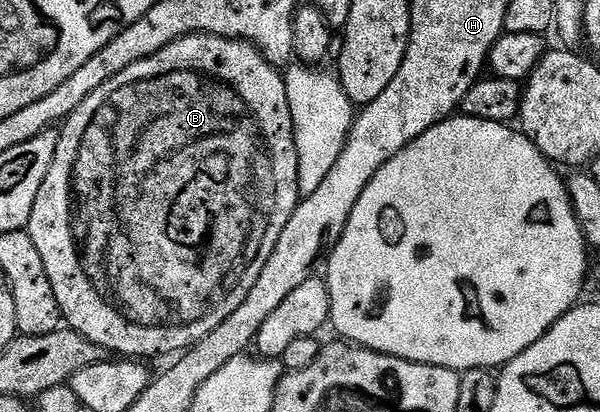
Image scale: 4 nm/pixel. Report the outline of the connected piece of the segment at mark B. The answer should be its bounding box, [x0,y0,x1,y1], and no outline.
[27,33,301,359]

